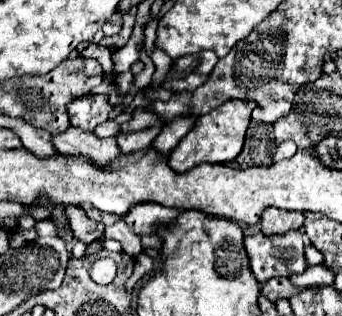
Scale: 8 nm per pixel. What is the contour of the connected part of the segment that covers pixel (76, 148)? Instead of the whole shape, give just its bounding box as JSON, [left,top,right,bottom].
[52,127,120,165]

